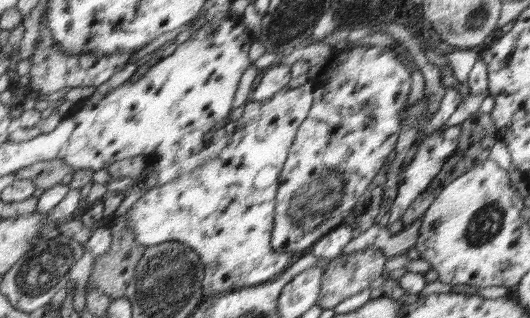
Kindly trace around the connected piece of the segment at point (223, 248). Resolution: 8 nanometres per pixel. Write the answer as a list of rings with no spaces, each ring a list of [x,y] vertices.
[[[310,80],[301,87],[286,87],[267,101],[246,103],[243,115],[237,119],[231,141],[216,159],[204,163],[199,169],[183,173],[171,184],[149,190],[125,215],[130,227],[138,234],[141,245],[155,246],[168,241],[184,241],[196,248],[207,265],[204,279],[204,295],[207,299],[273,280],[295,261],[296,256],[290,251],[274,251],[270,239],[279,175],[297,130],[313,107],[314,89],[315,84]]]

